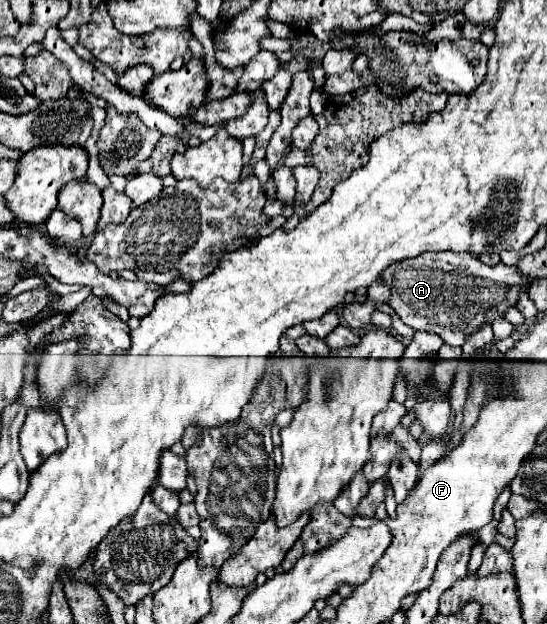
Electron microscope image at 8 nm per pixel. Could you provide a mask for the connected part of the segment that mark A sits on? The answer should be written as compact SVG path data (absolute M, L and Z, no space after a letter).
M425 252L415 258L401 260L381 274L391 288L389 306L399 314L403 324L413 330L435 332L449 346L463 346L471 334L503 318L507 308L517 306L521 290L529 290L529 278L521 278L517 266L487 266L473 254Z

